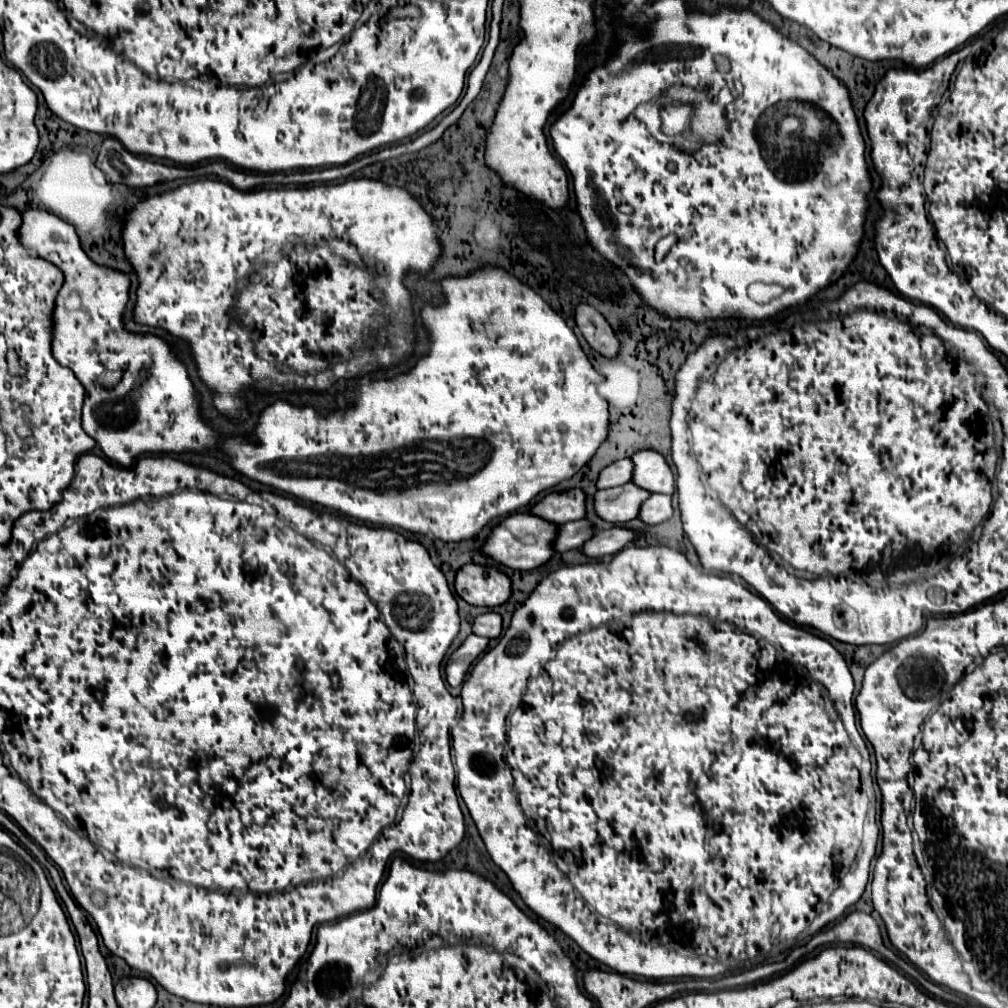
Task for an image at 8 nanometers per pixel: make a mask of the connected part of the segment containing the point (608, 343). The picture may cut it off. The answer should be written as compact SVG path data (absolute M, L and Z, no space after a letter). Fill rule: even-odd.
M579 304L579 308L575 308L575 322L577 328L581 330L583 338L589 342L589 346L593 350L597 350L603 356L613 358L619 350L619 340L613 332L613 328L607 324L607 320L591 306L587 304Z

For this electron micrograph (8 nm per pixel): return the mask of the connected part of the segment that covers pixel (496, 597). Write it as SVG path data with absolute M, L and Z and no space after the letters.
M465 564L457 570L455 592L471 606L499 606L511 596L511 580L497 568Z

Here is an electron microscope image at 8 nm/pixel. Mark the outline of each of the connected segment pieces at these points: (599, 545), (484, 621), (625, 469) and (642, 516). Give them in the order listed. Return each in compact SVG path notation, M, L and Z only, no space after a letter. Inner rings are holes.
M613 526L609 530L597 530L591 540L587 540L581 546L581 552L589 558L605 558L607 554L613 556L617 554L627 542L631 542L637 534L629 528Z
M487 612L481 614L473 620L473 634L477 636L485 636L485 638L497 638L501 634L503 626L501 626L501 616L495 612Z
M627 458L605 466L599 472L599 478L597 478L597 490L615 488L615 486L621 486L621 484L627 484L631 480L631 472L633 472L633 464Z
M651 494L651 498L643 500L643 504L639 508L639 520L647 526L661 524L661 522L669 520L671 514L673 514L671 496L665 496L665 494Z

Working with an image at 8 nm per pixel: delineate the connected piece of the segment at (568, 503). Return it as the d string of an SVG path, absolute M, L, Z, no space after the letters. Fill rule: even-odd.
M573 488L567 492L551 492L545 498L541 498L529 512L551 524L565 524L565 522L581 520L585 516L583 490Z

